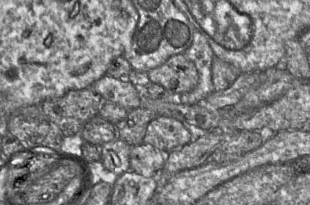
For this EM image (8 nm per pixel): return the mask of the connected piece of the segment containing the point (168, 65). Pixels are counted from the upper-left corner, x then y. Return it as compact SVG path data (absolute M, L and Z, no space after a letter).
M183 53L169 57L147 74L152 83L159 84L171 93L179 95L194 89L199 80L195 64Z

